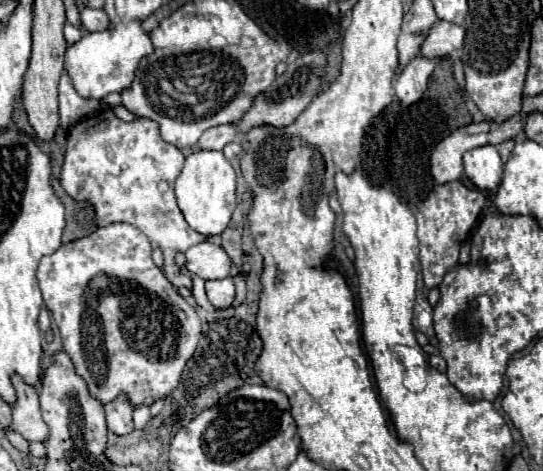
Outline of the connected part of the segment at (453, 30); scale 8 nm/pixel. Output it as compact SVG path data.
M437 22L431 26L429 36L425 38L421 46L421 56L433 58L433 56L449 56L451 52L459 50L465 40L465 28L457 26L453 22Z

